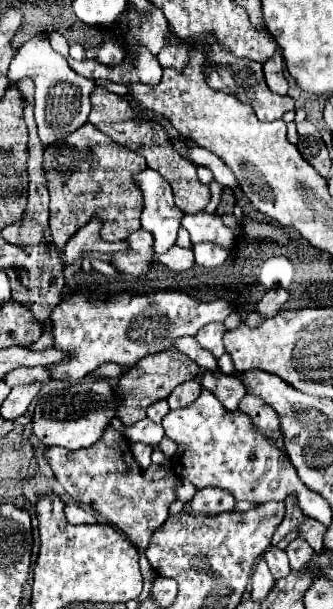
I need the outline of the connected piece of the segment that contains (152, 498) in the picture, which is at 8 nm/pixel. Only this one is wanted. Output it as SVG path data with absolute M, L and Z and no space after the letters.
M107 426L103 436L89 448L45 448L43 458L49 462L57 482L71 498L75 498L75 502L99 512L105 522L115 524L115 528L119 528L129 542L141 550L145 550L149 534L167 520L171 502L177 500L175 478L168 479L168 484L147 480L131 454L129 440L113 426Z

